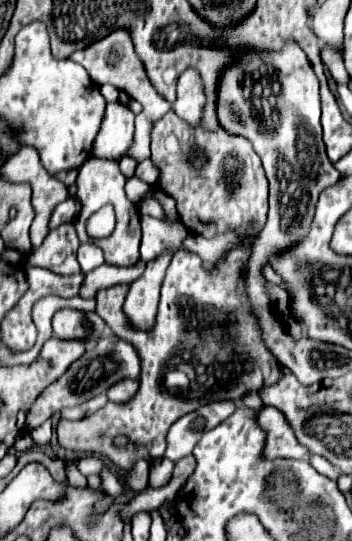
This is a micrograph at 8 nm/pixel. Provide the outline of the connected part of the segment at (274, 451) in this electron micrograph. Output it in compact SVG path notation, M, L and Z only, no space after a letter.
M262 407L256 415L258 425L266 431L266 449L262 451L262 459L308 459L310 453L298 445L288 421L274 407Z

